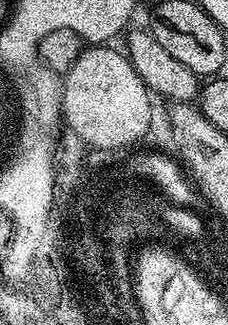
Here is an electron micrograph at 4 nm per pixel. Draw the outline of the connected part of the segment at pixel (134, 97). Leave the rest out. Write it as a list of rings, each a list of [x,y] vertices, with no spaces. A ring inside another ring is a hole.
[[[88,46],[78,58],[78,62],[74,62],[74,66],[70,66],[70,70],[64,73],[66,76],[66,122],[74,125],[74,131],[80,132],[81,138],[88,140],[96,140],[96,145],[118,146],[124,140],[136,140],[136,137],[141,137],[150,132],[152,127],[152,100],[148,87],[142,82],[140,75],[134,70],[134,66],[128,60],[127,55],[123,51],[115,52],[112,46]]]

